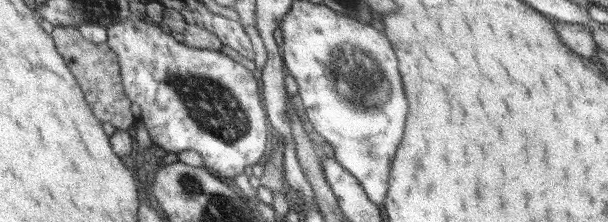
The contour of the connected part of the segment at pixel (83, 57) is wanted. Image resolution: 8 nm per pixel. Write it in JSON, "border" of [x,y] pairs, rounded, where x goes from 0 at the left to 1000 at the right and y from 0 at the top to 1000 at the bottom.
{"border":[[[112,113],[89,122],[86,176],[92,230],[110,270],[112,311],[133,387],[141,464],[155,505],[158,536],[181,550],[191,581],[206,590],[211,590],[217,563],[222,568],[225,536],[215,505],[217,459],[209,441],[202,392],[201,288],[176,189],[168,198],[146,189],[125,122]]]}

